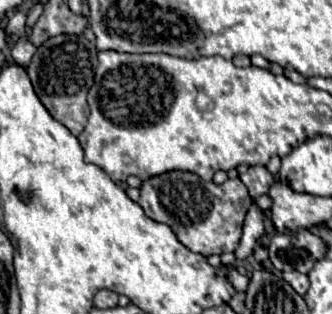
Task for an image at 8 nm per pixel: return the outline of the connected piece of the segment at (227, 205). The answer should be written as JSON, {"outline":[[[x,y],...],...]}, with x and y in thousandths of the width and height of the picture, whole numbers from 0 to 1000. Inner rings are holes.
{"outline":[[[551,541],[455,561],[449,573],[431,573],[419,605],[425,605],[419,656],[437,669],[437,682],[467,707],[503,713],[527,739],[545,777],[617,815],[702,803],[714,790],[726,764],[726,720],[738,682],[762,650],[738,586],[720,567],[684,573],[666,592],[599,567],[599,599],[593,599],[593,554]]]}

